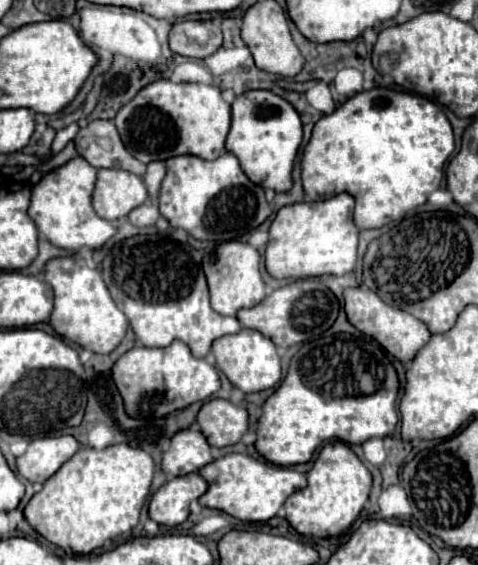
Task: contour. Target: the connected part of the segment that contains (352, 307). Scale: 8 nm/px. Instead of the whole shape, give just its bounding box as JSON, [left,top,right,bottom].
[344,287,432,363]

